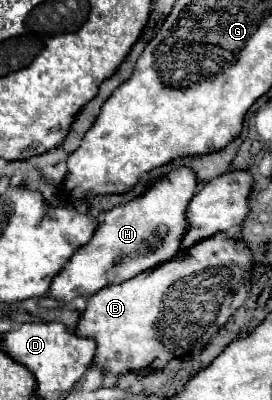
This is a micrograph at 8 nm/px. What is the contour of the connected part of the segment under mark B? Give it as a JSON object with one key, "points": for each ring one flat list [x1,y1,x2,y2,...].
{"points":[[216,234,184,250,166,264,146,270,122,284,106,286,90,296,86,302,86,310,80,314,80,320,76,324,76,336,86,336,96,342,92,366,100,368,104,374,120,376,122,372,140,372,144,368,150,368,160,358,160,354,162,368,166,368,170,360,182,360,190,356,194,352,194,346,196,350,202,350,208,340,226,324,234,310,244,304,244,298,248,294,248,264,250,252,242,240]]}

